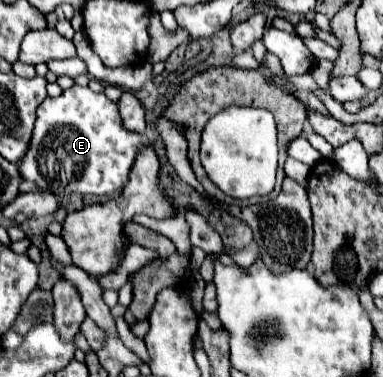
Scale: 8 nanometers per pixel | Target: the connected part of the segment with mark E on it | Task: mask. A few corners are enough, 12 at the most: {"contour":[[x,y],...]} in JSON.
{"contour":[[73,85],[37,111],[21,177],[51,193],[119,193],[153,141]]}

